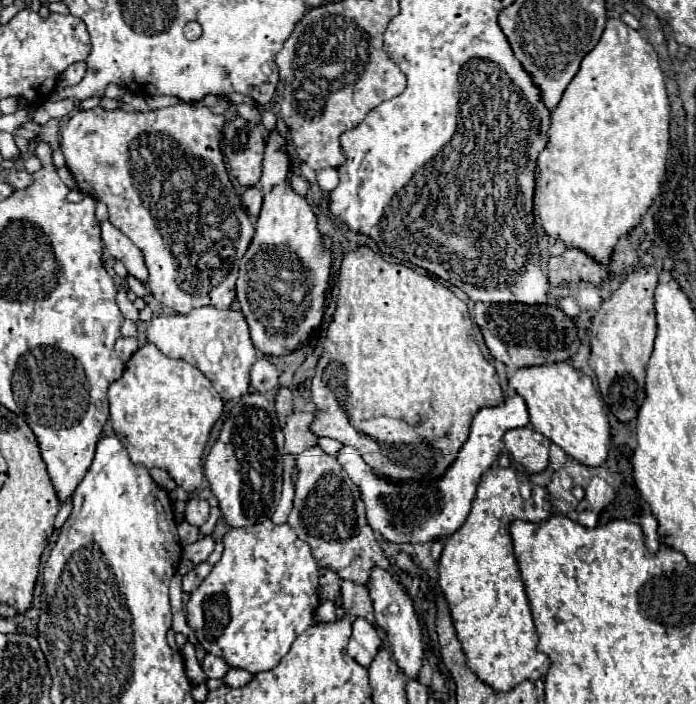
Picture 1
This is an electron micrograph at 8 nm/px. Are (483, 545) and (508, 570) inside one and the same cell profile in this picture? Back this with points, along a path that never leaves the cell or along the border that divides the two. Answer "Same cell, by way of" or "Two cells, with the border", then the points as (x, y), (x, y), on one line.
Same cell, by way of (490, 544)

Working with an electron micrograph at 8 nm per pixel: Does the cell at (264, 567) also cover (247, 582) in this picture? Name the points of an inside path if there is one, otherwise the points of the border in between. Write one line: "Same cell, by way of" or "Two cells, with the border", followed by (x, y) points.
Same cell, by way of (256, 571)

